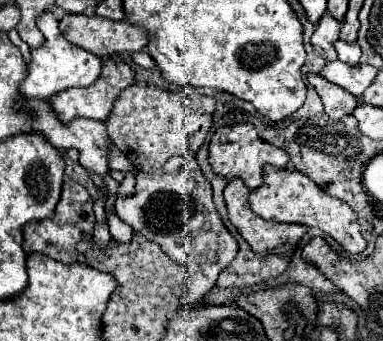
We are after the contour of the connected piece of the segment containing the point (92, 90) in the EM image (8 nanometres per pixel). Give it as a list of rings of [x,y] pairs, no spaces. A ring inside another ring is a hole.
[[[105,58],[103,60],[103,68],[101,68],[101,78],[97,78],[97,82],[93,82],[87,88],[73,88],[73,90],[63,90],[61,94],[57,94],[57,98],[53,98],[51,106],[55,110],[55,114],[63,120],[69,122],[73,118],[91,118],[91,120],[105,120],[113,108],[113,102],[117,98],[117,94],[131,86],[135,82],[135,74],[133,70],[123,64],[123,62],[115,62],[113,58]]]

